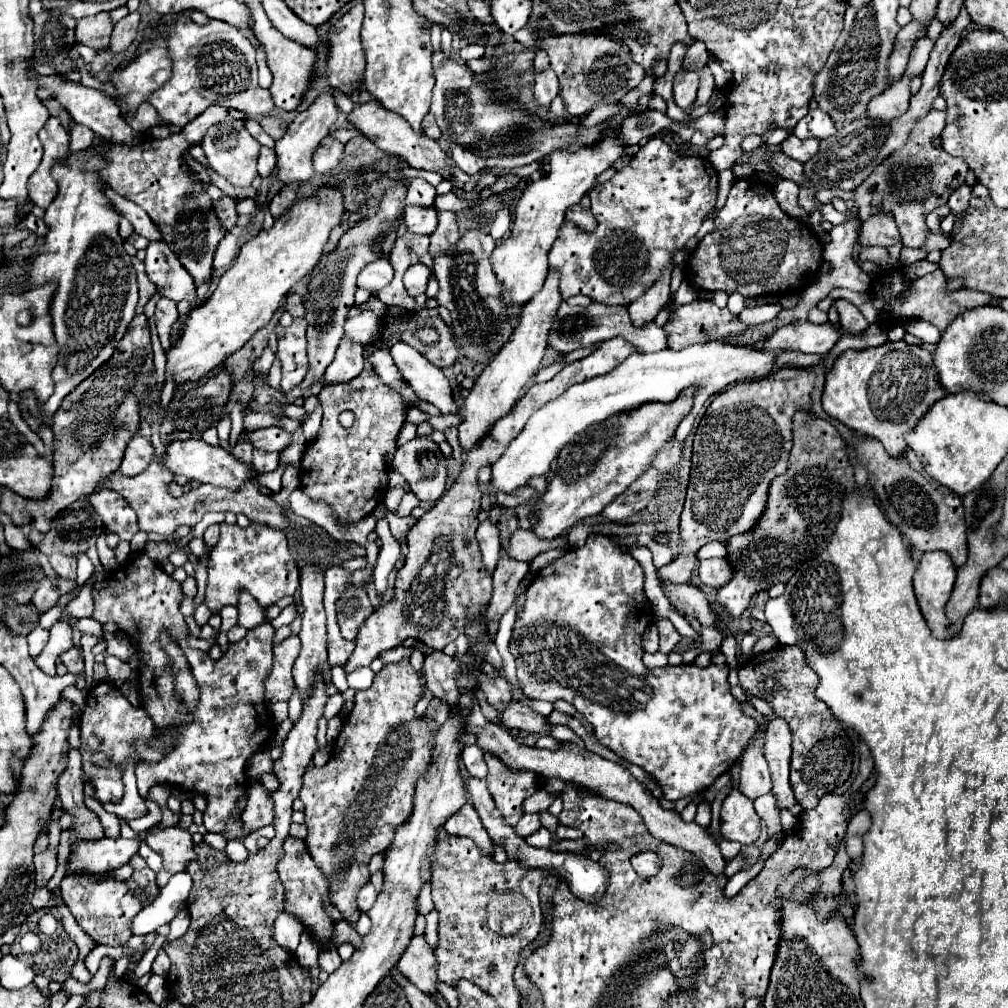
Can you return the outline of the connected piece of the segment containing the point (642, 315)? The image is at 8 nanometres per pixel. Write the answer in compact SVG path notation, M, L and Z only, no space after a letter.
M672 265L664 267L660 277L652 283L652 287L642 297L638 297L628 305L628 313L634 325L644 325L648 321L654 321L658 311L666 305L670 295L670 271Z

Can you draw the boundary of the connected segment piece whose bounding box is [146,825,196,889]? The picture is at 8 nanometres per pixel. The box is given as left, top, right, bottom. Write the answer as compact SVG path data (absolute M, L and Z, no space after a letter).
M178 825L148 831L146 845L150 849L154 849L156 853L160 853L164 859L164 869L158 873L158 879L156 879L160 889L168 883L168 879L174 873L186 871L186 865L196 859L192 835Z

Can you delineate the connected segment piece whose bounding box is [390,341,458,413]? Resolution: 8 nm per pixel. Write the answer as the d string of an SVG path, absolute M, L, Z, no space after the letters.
M398 341L390 347L390 355L404 375L404 379L412 385L416 395L422 401L428 401L436 405L442 413L456 413L458 407L452 397L452 387L448 377L442 373L442 369L430 365L422 353L418 353L414 347L410 347L404 341Z

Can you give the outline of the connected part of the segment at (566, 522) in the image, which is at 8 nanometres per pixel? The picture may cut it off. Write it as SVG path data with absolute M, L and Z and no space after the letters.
M690 387L672 403L646 403L628 415L612 417L608 425L586 429L586 433L566 445L558 455L558 469L554 471L554 479L536 511L540 521L532 531L544 539L552 539L560 537L574 523L598 515L648 467L652 455L666 443L678 423L692 409L692 395L694 389Z

